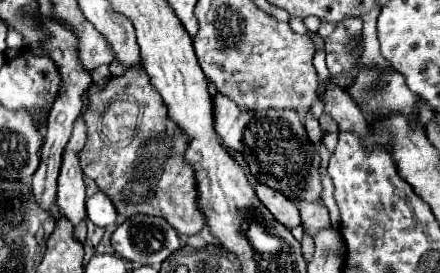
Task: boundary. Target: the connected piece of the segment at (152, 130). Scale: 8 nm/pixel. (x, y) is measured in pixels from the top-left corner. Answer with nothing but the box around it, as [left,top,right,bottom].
[81,69,205,235]

